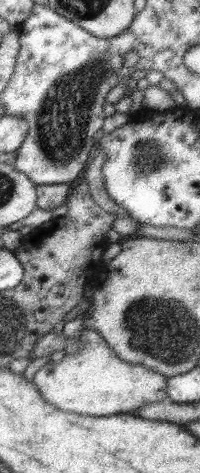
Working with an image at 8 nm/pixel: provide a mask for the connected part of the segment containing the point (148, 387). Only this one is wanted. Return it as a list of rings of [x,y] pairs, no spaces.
[[[84,328],[80,336],[74,338],[81,343],[76,353],[58,362],[46,362],[31,380],[46,403],[60,411],[102,417],[128,414],[145,403],[154,403],[167,397],[166,376],[118,359],[95,329]]]

